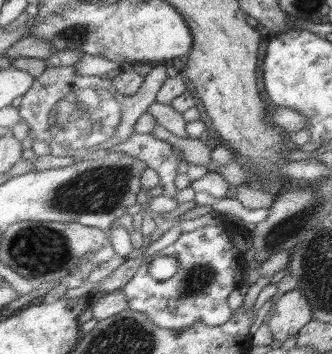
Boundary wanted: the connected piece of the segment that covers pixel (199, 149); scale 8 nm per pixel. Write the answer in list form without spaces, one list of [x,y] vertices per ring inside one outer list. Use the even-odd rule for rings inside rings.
[[[158,125],[153,128],[150,134],[154,138],[171,144],[171,147],[175,150],[181,150],[185,154],[187,162],[200,165],[206,170],[210,166],[210,146],[204,140],[190,140],[188,137],[176,138],[173,134],[170,134]]]

